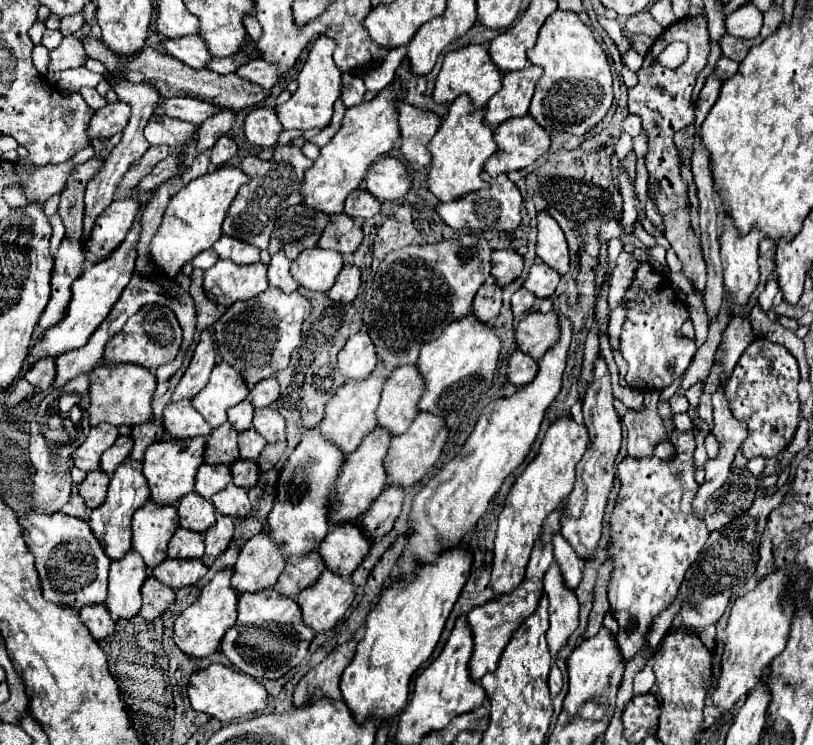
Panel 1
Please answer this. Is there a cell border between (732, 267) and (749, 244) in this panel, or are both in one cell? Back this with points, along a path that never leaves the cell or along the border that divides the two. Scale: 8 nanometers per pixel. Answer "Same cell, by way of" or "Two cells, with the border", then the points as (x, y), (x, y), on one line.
Same cell, by way of (736, 267)

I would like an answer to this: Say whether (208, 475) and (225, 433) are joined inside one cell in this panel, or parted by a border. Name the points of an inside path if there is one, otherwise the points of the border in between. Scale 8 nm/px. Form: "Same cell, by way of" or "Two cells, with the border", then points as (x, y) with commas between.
Two cells, with the border (204, 463), (210, 464), (211, 466), (226, 464), (227, 466), (231, 467)

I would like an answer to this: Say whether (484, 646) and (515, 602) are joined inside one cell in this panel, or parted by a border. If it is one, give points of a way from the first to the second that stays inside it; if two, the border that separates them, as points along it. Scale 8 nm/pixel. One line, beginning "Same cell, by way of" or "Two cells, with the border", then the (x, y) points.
Same cell, by way of (510, 626), (515, 613)

